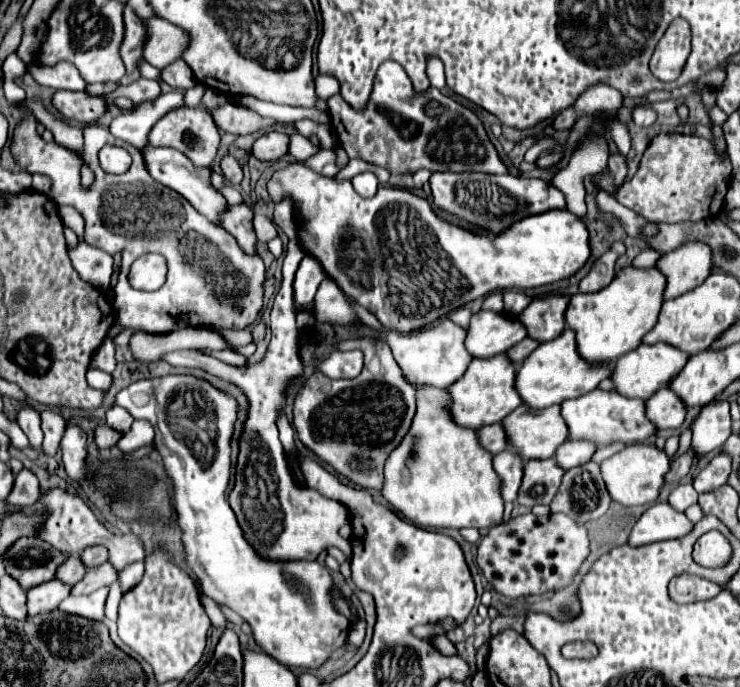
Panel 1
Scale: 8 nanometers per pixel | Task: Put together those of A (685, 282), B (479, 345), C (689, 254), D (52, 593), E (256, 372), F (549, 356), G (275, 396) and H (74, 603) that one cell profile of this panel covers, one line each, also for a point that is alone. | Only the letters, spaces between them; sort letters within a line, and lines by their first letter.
A C
B
D
E G
F
H

